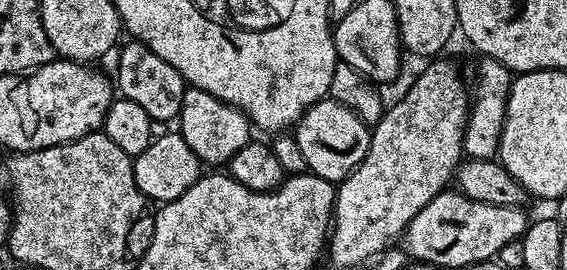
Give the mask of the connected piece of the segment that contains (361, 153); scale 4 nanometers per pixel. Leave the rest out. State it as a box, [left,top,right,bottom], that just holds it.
[295,98,371,182]

